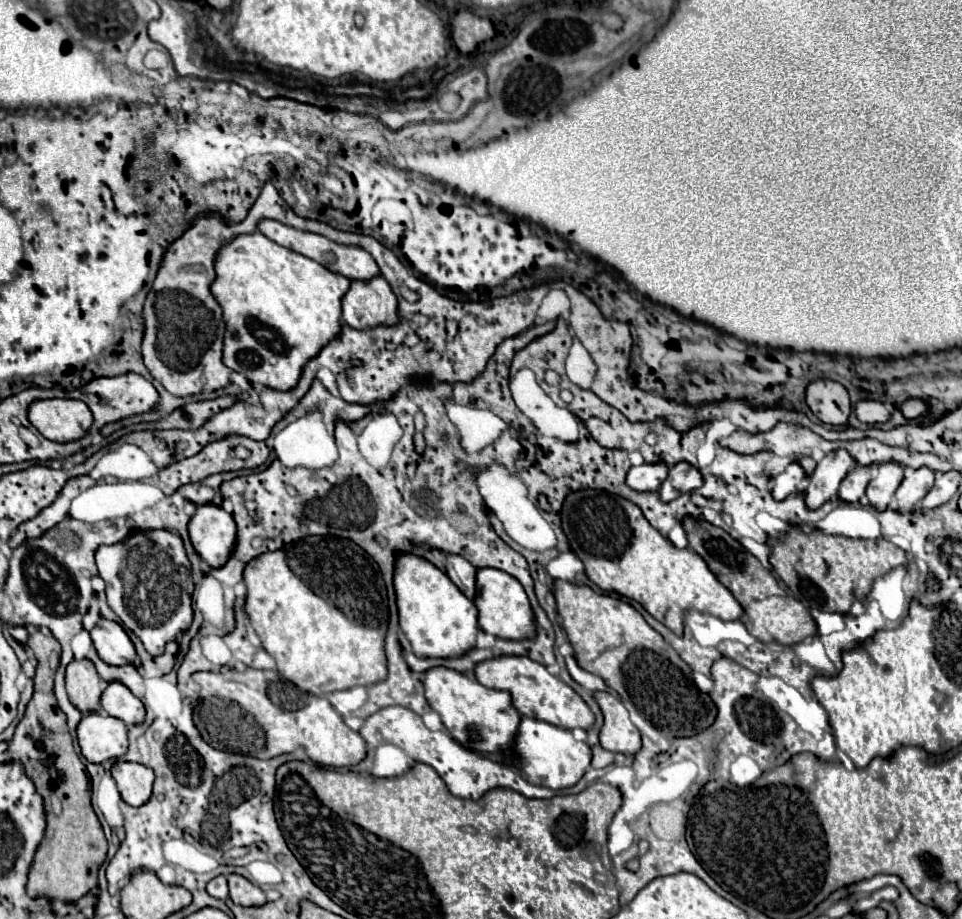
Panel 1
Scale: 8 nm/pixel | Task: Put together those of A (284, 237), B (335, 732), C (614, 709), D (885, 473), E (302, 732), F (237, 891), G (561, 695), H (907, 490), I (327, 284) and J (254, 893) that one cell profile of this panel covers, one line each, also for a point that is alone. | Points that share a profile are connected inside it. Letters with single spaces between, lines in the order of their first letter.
A
B E
C
D
F J
G
H
I

